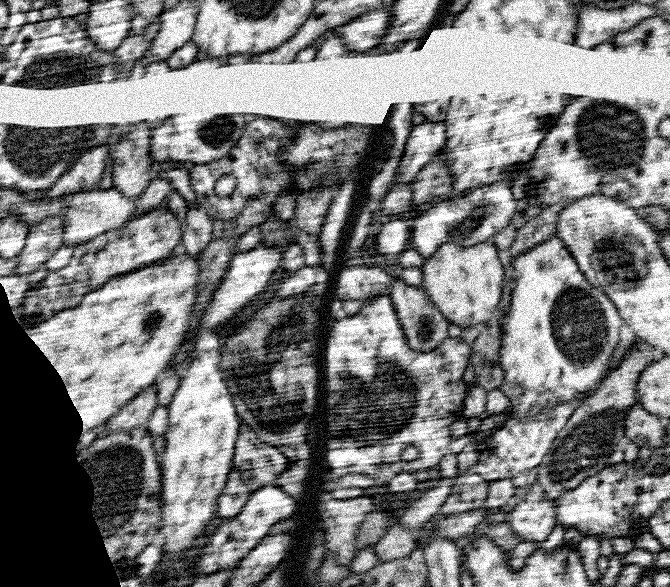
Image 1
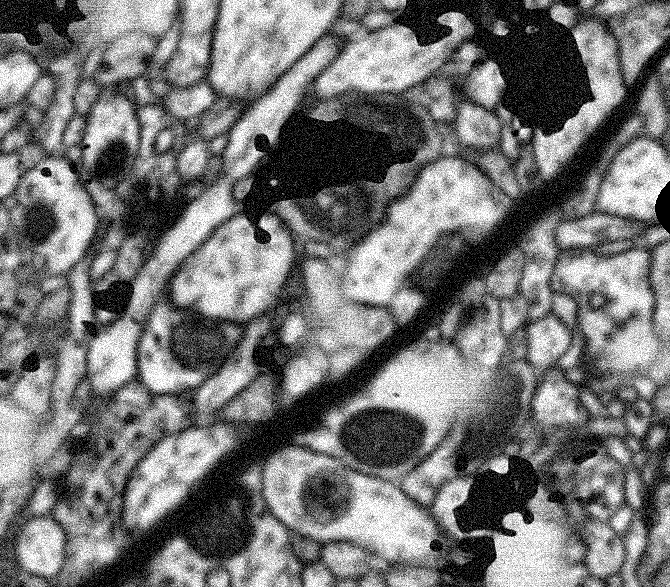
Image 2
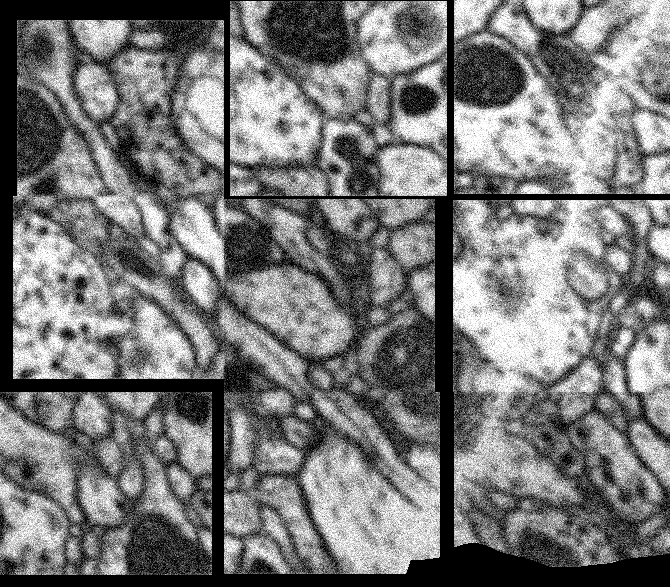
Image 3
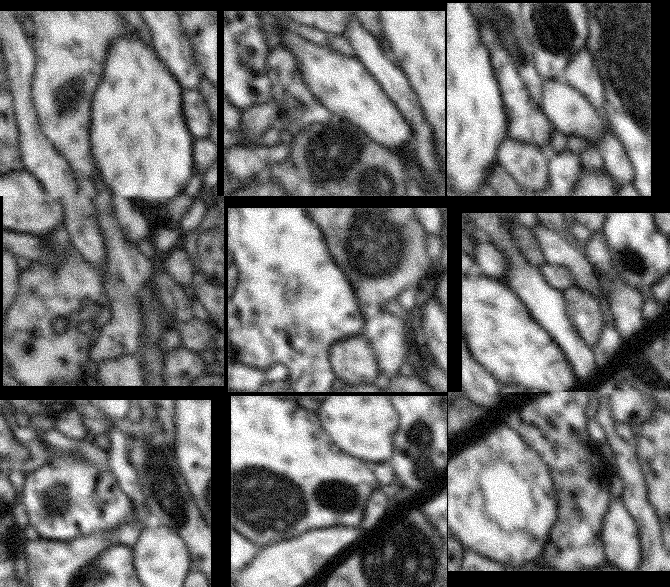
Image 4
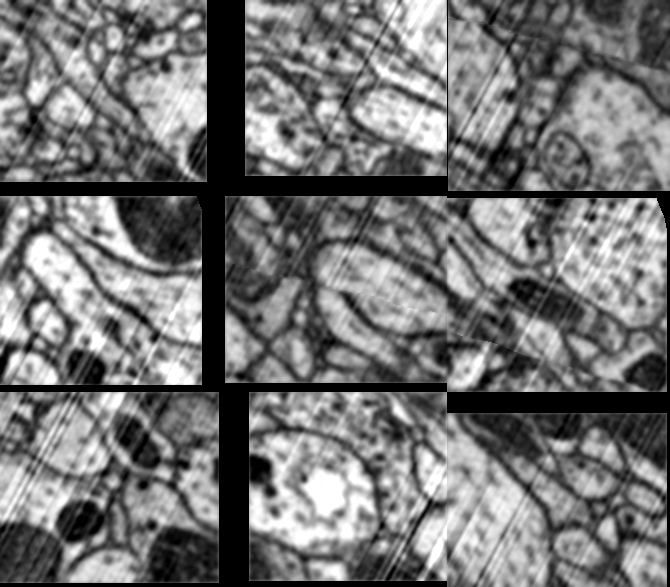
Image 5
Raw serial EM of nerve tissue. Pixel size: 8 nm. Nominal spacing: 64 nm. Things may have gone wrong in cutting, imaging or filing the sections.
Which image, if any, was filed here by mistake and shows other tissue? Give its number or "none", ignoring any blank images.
none

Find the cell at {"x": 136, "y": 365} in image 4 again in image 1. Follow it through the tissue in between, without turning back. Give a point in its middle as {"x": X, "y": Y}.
{"x": 532, "y": 520}

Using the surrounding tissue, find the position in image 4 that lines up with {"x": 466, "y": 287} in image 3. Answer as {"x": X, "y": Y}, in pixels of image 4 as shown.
{"x": 328, "y": 309}

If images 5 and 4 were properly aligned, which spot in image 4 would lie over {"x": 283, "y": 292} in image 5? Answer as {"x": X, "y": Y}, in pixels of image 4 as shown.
{"x": 392, "y": 282}

